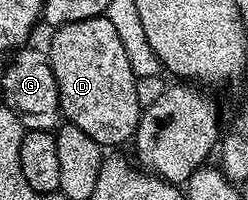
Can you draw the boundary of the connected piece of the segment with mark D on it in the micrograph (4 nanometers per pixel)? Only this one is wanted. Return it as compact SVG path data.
M109 17L71 22L56 29L52 35L47 53L58 86L60 115L106 149L116 149L113 148L116 144L128 145L141 121L143 99L137 93L139 79L132 72L127 52Z

